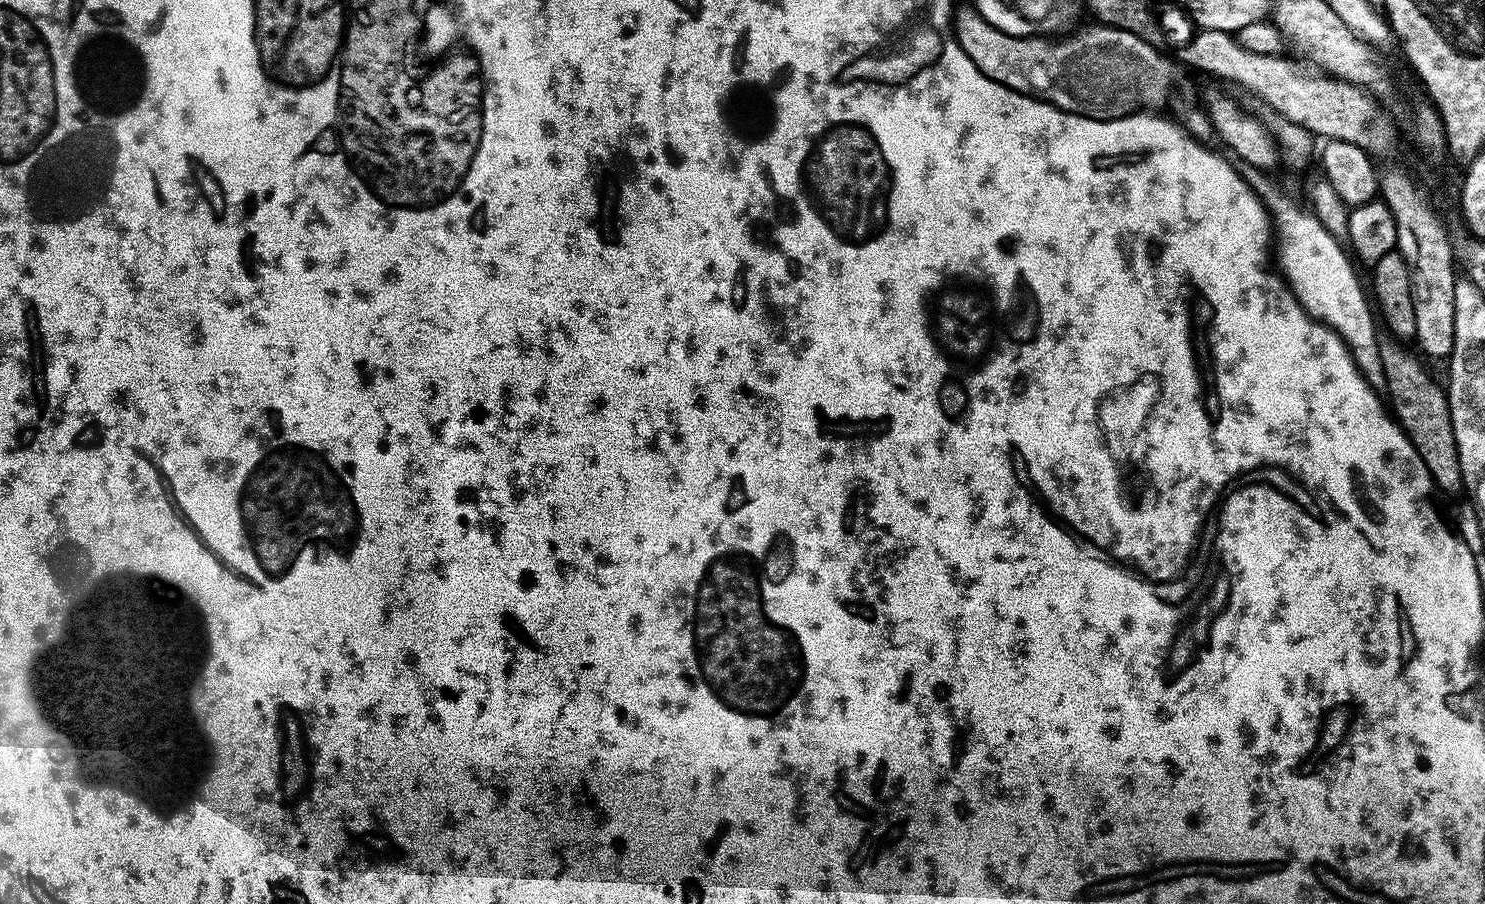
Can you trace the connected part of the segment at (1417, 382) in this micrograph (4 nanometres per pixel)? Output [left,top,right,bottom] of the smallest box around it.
[1380,338,1464,493]

